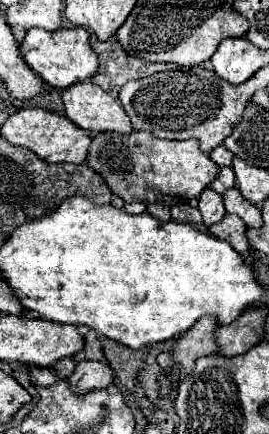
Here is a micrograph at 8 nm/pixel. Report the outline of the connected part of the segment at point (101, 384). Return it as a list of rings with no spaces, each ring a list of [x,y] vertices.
[[[83,360],[77,364],[71,376],[71,390],[83,394],[89,388],[105,388],[113,384],[113,380],[115,380],[115,372],[105,362]]]

